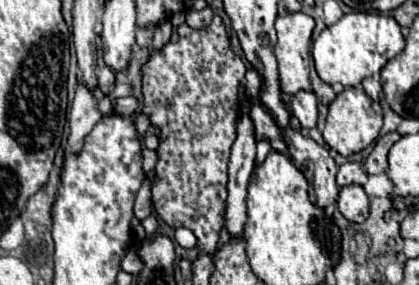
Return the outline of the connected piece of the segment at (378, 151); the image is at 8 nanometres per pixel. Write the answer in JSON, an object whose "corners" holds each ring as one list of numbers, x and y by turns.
{"corners":[[387,133,387,135,383,135,383,137,377,139,371,155,363,161,363,171,367,175,377,175,377,173,387,171,387,155,389,155,389,149,391,149,391,145,399,137,401,137,399,133]]}

